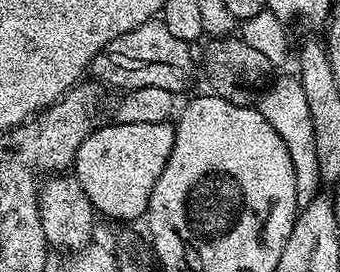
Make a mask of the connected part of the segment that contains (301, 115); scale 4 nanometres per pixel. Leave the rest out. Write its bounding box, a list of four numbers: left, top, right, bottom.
[256,75,321,203]

